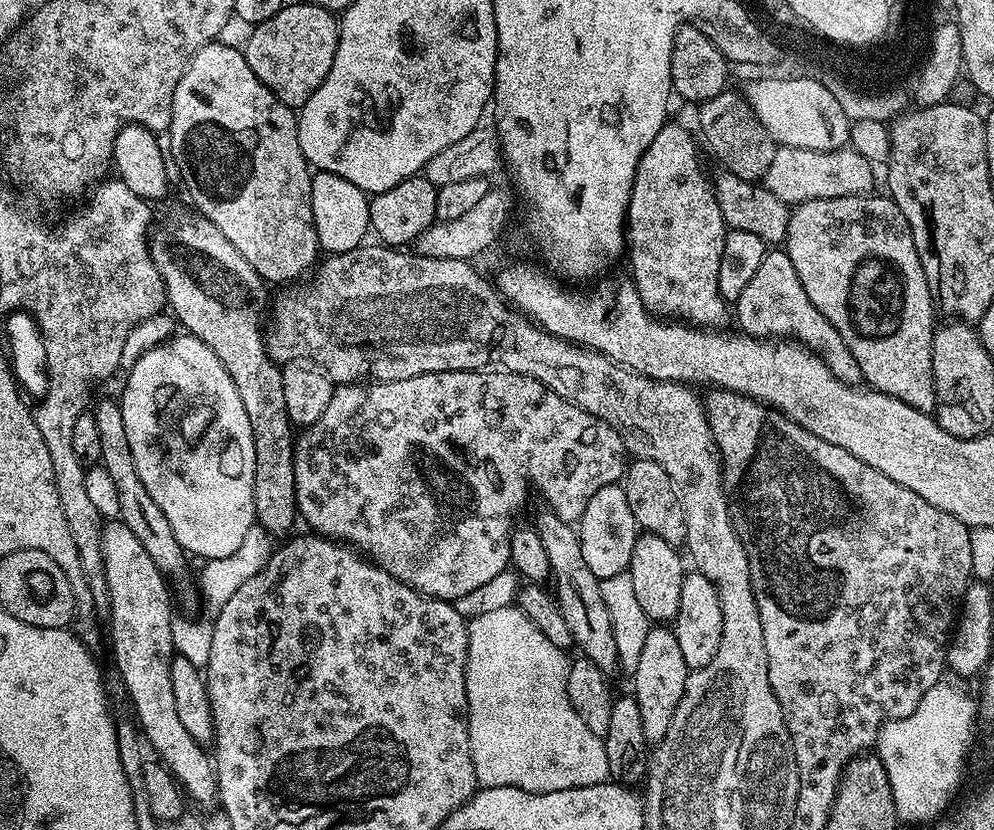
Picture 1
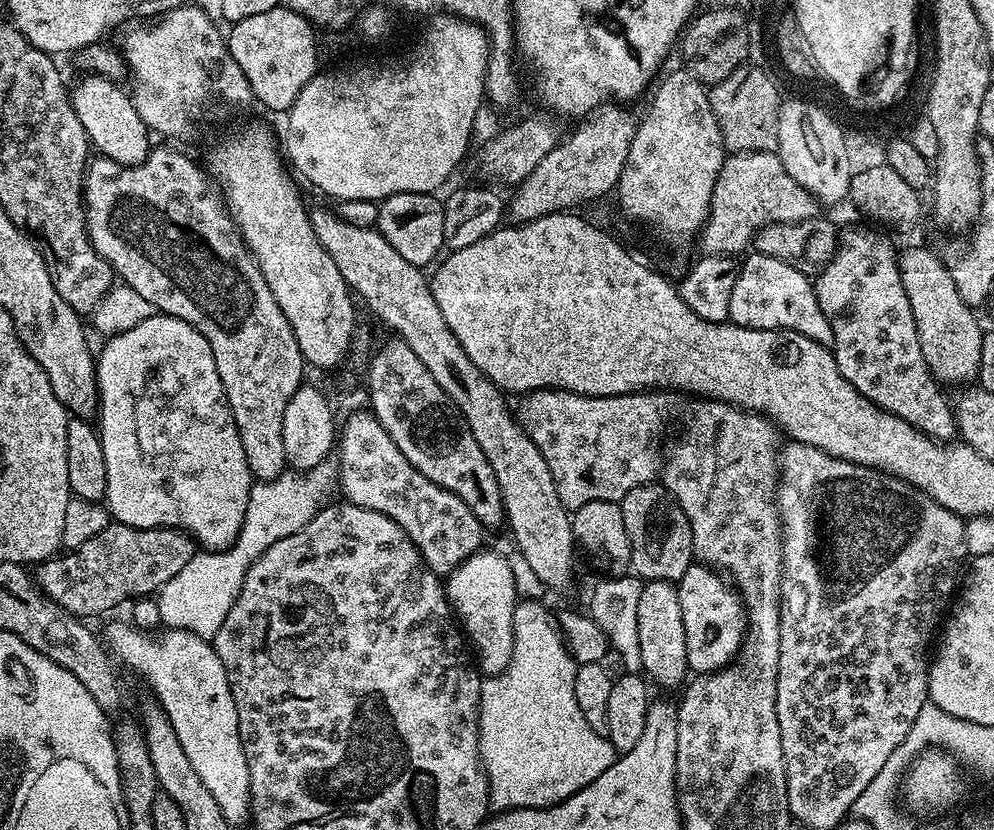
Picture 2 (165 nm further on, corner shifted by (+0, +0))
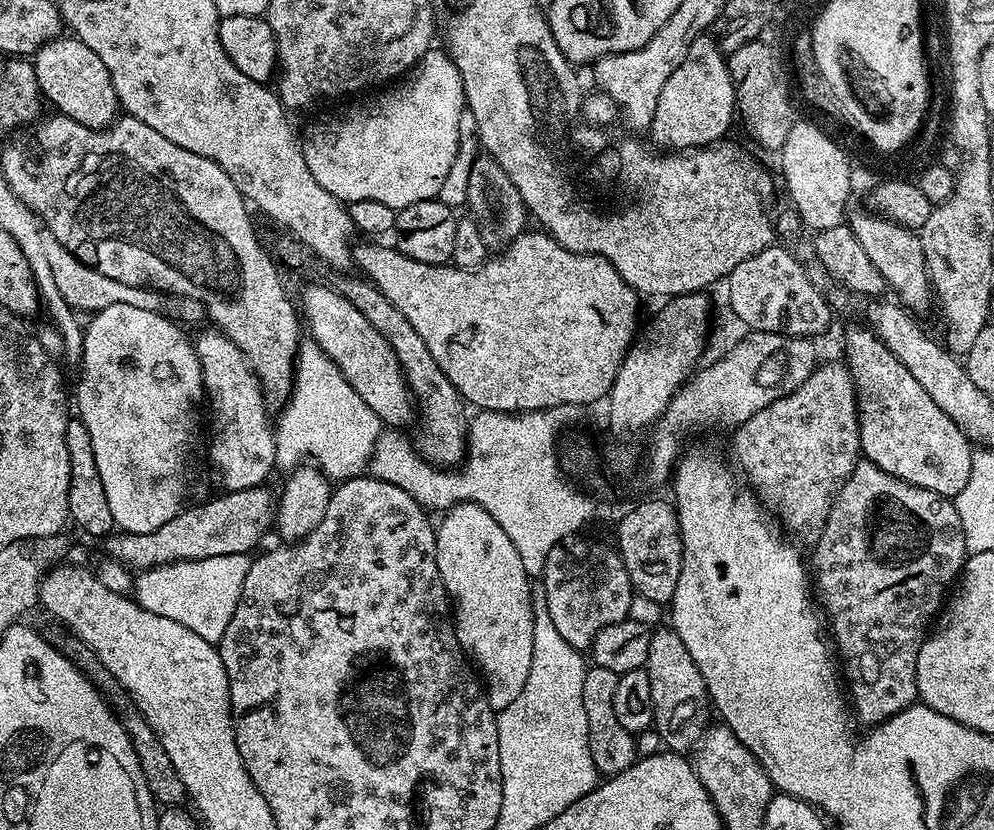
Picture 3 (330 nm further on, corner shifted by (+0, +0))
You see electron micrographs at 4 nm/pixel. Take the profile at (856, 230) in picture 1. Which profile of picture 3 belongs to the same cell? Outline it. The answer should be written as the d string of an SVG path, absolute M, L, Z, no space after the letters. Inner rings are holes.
M861 326L849 330L848 337L844 340L844 356L856 387L860 417L860 451L863 459L874 462L874 466L886 470L886 474L902 482L910 482L939 496L956 497L965 488L966 482L970 482L974 451L964 431L926 394L921 383L910 374L906 366L902 366L902 362L898 362L898 358L894 358L892 351L876 337L871 328Z

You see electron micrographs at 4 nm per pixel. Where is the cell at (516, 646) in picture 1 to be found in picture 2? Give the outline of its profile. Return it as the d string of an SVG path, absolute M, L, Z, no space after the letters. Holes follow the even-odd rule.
M521 599L514 610L514 650L510 662L504 672L497 676L487 677L480 685L480 762L485 774L488 776L488 807L497 813L509 812L512 808L551 808L553 804L560 804L567 796L573 796L578 790L590 786L598 778L598 774L606 774L610 766L614 766L618 755L616 748L607 735L595 732L582 718L582 710L578 710L578 698L574 698L574 678L576 677L577 663L568 652L568 645L560 629L556 627L553 613L548 613L548 608L543 599Z

